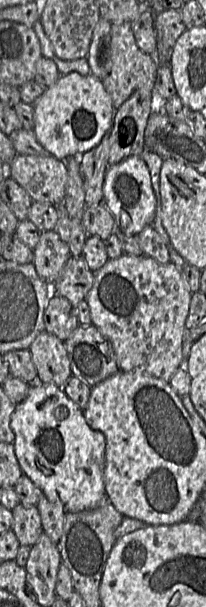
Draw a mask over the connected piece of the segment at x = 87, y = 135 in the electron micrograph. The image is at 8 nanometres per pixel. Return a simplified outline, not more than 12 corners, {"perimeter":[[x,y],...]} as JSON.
{"perimeter":[[61,75],[33,106],[48,154],[79,157],[111,130],[102,81]]}

